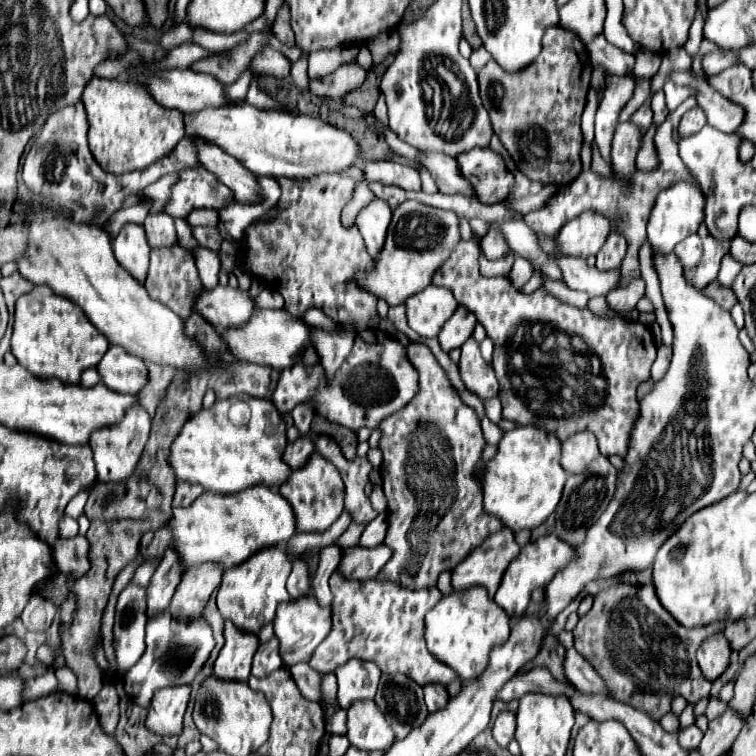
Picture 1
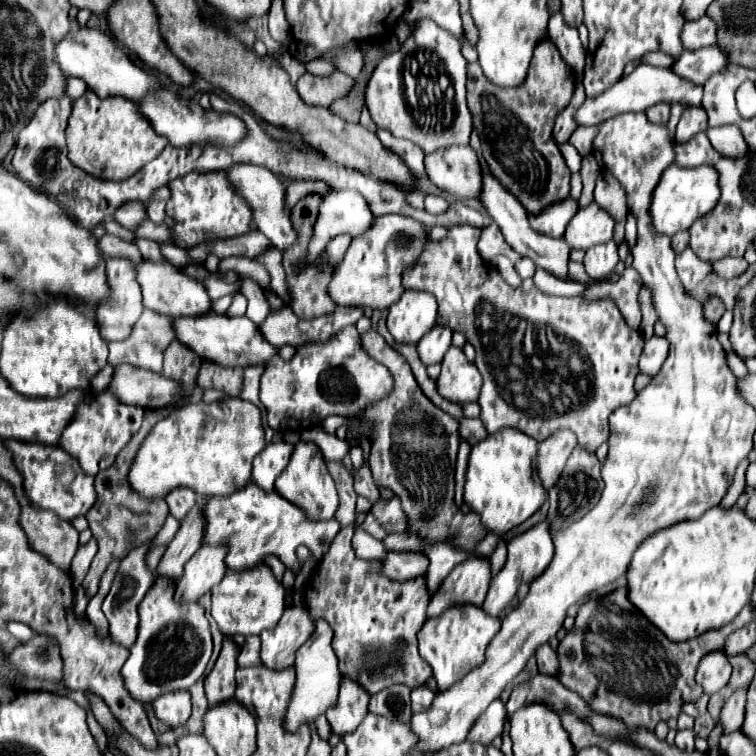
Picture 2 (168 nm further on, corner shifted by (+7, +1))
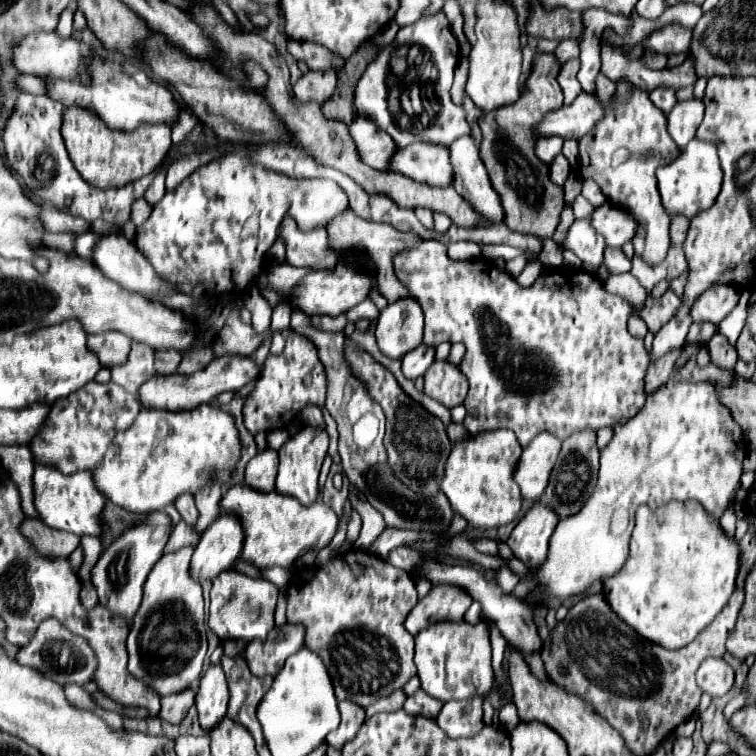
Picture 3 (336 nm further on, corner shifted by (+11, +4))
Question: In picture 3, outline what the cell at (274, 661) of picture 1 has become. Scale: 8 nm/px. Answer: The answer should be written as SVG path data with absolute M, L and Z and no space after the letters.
M228 639L228 641L224 641L224 655L228 655L228 657L236 657L236 655L240 655L240 653L244 651L244 647L246 647L246 641Z

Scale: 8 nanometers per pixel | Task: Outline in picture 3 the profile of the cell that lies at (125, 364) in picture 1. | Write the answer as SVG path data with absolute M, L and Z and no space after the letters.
M222 355L216 357L206 369L192 373L192 375L154 375L150 377L146 383L140 385L140 403L144 407L154 407L154 409L168 409L168 411L180 411L184 407L192 409L198 407L200 403L214 403L216 395L220 395L222 391L238 391L240 387L244 387L250 379L258 377L260 369L242 355Z

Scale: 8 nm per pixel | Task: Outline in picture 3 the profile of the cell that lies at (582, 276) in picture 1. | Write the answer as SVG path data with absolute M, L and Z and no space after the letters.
M460 137L450 145L450 159L456 169L454 187L472 205L472 209L490 223L504 221L500 195L494 191L484 163L478 157L478 147L472 137Z

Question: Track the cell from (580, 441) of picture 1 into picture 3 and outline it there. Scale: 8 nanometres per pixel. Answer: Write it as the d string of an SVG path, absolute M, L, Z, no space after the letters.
M542 431L528 447L524 447L514 475L524 499L540 499L544 487L548 485L550 471L560 455L560 447L562 441L550 431Z

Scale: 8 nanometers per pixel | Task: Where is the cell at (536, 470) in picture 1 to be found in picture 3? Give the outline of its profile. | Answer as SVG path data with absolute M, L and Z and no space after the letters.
M484 431L452 447L440 489L448 495L454 511L458 511L470 527L488 531L508 525L522 507L522 493L514 481L516 463L522 447L512 431Z

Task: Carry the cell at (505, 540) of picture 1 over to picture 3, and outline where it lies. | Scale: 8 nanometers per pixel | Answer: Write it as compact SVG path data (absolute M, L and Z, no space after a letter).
M434 585L430 593L424 599L420 599L418 605L410 611L406 627L412 635L416 635L424 627L428 627L428 623L440 619L462 621L472 601L474 599L468 595L468 591L460 589L458 585Z

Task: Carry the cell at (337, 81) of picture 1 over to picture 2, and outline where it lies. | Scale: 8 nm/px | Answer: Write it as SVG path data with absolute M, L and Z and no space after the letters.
M332 72L330 76L300 76L296 90L310 106L330 106L334 100L346 96L354 80L342 72Z

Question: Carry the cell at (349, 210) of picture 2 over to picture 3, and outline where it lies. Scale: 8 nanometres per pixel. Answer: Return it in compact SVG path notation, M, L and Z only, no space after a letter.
M226 155L212 159L208 165L198 167L188 179L182 181L174 191L166 193L160 203L154 205L152 215L144 225L138 227L136 247L150 259L156 271L174 283L180 293L192 297L210 297L218 291L218 285L234 285L236 293L242 293L248 281L266 267L266 253L278 239L278 227L284 213L290 213L304 233L312 229L328 227L328 223L348 211L348 195L330 179L290 179L286 175L262 169L240 155Z

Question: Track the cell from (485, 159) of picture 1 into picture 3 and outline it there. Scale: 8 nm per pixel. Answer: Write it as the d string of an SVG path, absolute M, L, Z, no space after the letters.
M412 143L404 149L398 149L390 169L436 187L448 187L454 183L450 151L440 145Z

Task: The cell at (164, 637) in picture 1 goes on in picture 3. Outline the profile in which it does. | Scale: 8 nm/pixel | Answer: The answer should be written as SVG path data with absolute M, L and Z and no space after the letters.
M182 547L158 559L144 583L142 605L128 635L128 671L160 697L180 693L194 685L202 673L208 649L202 589L188 575L192 551L192 547Z

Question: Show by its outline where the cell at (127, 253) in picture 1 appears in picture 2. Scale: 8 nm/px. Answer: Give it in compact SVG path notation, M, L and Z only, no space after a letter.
M112 258L112 260L108 260L108 264L106 264L106 278L108 278L110 294L96 310L96 324L100 328L100 336L106 342L122 342L122 340L126 340L130 336L132 326L136 324L136 320L140 318L140 314L144 310L144 306L142 306L142 292L140 292L140 286L136 282L136 272L134 272L132 260L126 260L126 258Z

